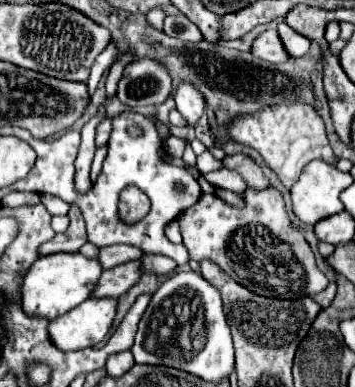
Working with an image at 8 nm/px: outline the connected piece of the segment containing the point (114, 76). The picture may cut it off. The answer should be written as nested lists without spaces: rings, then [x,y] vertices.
[[[133,51],[125,53],[112,65],[105,82],[106,94],[108,97],[115,96],[118,83],[123,75],[125,67],[132,61]]]

